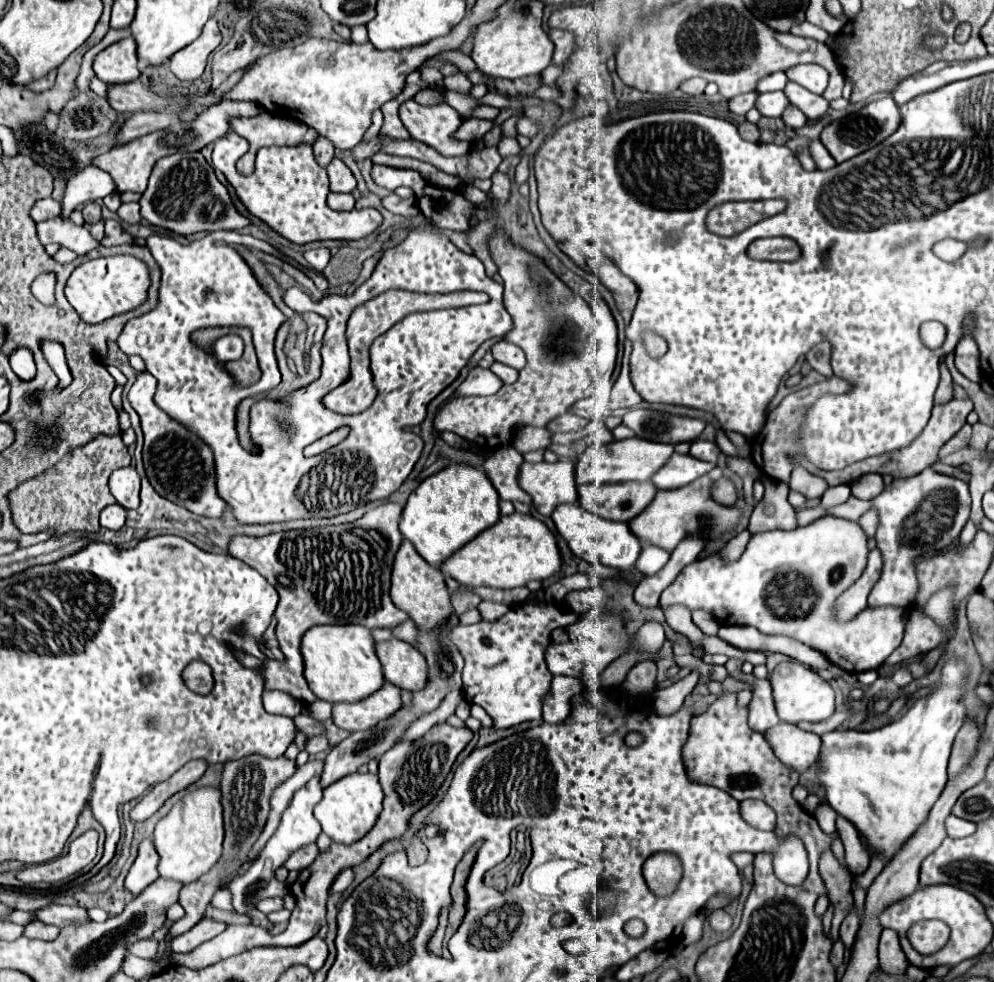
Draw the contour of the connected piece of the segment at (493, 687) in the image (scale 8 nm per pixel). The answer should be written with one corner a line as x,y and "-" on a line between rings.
523,602
519,606
513,606
505,616
501,616
495,622
477,622
471,626
455,626
451,632
453,642
461,650
465,658
463,668
463,696
471,704
479,704
485,708
485,712
491,716
495,728
509,728
527,720
541,720
541,708
543,698
549,692
551,686
551,672
545,666
545,648
551,640
551,632
555,628
567,628
579,620
579,614
571,612
567,606
551,602

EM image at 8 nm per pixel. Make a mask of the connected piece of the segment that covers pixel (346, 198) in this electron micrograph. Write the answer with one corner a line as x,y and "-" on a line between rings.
329,194
327,206
331,210
353,210
355,198
351,194

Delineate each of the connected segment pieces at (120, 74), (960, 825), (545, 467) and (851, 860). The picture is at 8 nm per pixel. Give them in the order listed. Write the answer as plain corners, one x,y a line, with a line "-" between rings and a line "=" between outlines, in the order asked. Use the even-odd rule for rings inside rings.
129,36
107,46
95,56
93,70
105,84
123,84
139,78
135,40
=
949,816
945,826
947,826
947,834
951,838
965,838
965,836
973,834
975,828
977,828
977,824
969,822
969,820
963,820
963,818
957,818
957,816
=
557,460
555,464
523,462
517,482
543,516
549,516
561,502
577,502
575,464
571,460
=
837,816
837,832
839,832
843,846
845,846
845,860
849,864
849,870
857,876
863,874
869,866
869,852
863,848
859,832
843,816

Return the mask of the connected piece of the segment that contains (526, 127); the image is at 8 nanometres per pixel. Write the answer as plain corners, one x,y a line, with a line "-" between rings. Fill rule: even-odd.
521,116
521,118
517,120
515,128
517,128
517,134
527,136
527,138
535,138
535,136
539,134
539,130
541,130
541,128
539,128
539,124
537,124
535,120
527,118
527,116

